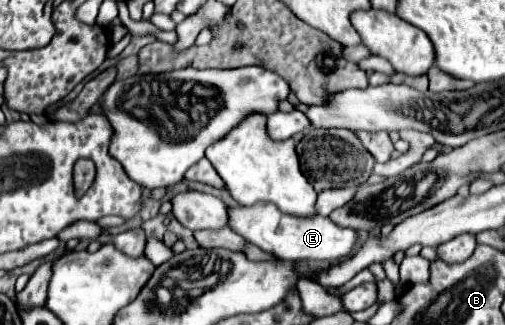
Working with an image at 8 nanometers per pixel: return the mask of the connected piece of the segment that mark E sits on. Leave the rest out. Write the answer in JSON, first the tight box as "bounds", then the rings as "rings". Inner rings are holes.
{"bounds":[228,202,356,264],"rings":[[[258,202],[254,206],[228,208],[228,228],[242,236],[246,242],[256,244],[264,252],[282,260],[326,260],[332,264],[352,256],[356,246],[354,230],[334,224],[330,218],[324,216],[296,218],[264,202]]]}

